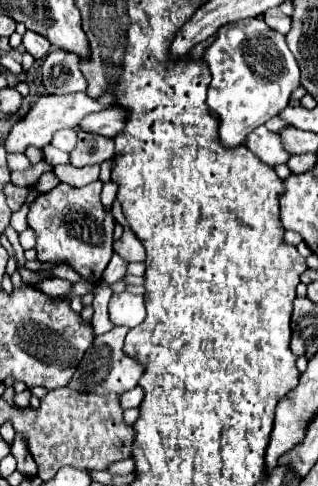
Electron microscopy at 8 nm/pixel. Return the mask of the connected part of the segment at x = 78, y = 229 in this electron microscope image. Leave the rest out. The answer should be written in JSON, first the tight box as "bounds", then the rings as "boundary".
{"bounds":[27,181,115,283],"boundary":[[[93,181],[85,187],[71,187],[59,183],[45,195],[39,195],[27,213],[27,223],[37,235],[37,259],[41,263],[67,263],[85,281],[99,283],[101,275],[113,255],[113,229],[115,219],[105,213],[101,203],[101,181]]]}

